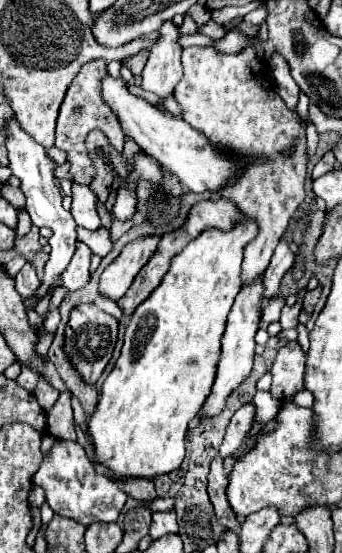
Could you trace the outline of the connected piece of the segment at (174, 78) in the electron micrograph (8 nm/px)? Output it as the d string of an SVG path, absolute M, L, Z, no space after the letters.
M165 22L159 28L159 38L149 50L147 64L143 68L143 88L159 96L171 96L177 82L183 76L181 66L179 30L173 22Z

